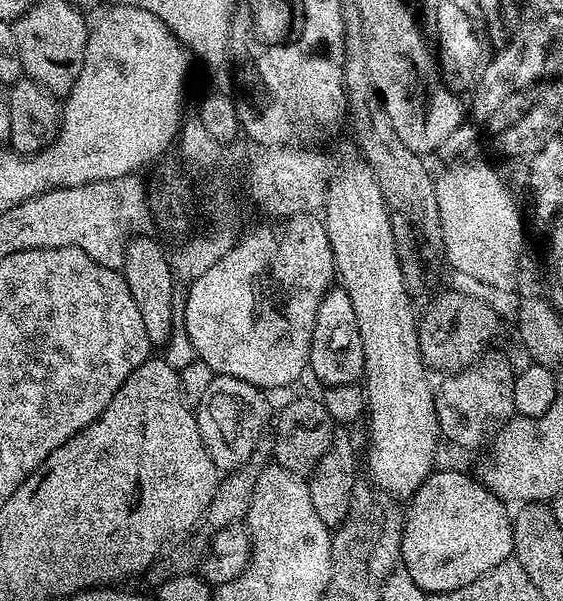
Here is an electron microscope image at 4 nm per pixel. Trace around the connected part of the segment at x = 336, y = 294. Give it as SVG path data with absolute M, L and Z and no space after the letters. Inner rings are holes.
M331 288L316 311L316 327L312 331L309 372L314 372L322 387L332 385L356 385L364 377L364 343L360 339L360 327L356 324L356 311L352 311L352 299L346 290Z

